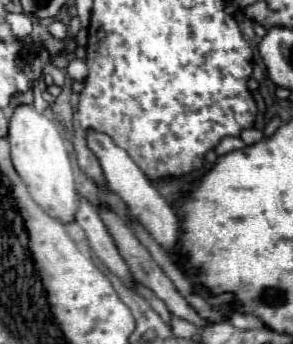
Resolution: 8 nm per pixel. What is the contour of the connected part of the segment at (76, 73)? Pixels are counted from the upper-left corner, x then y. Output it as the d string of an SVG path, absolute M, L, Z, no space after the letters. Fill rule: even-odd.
M78 58L70 60L70 64L68 64L68 76L70 76L72 80L84 82L84 80L86 80L86 76L88 76L88 68L86 68L84 60L78 60Z

